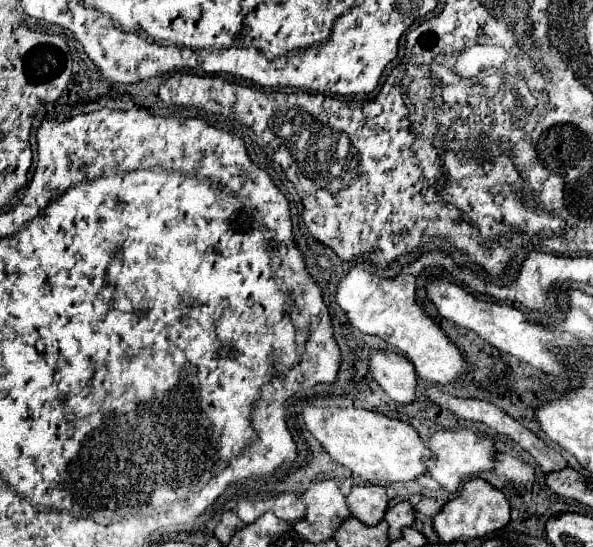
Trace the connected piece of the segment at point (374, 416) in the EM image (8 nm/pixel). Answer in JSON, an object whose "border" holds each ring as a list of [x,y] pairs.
{"border":[[[306,406],[302,410],[308,432],[322,444],[330,458],[346,466],[360,482],[366,484],[392,484],[408,482],[426,472],[422,458],[432,452],[426,448],[416,430],[402,422],[364,408],[318,408]]]}

